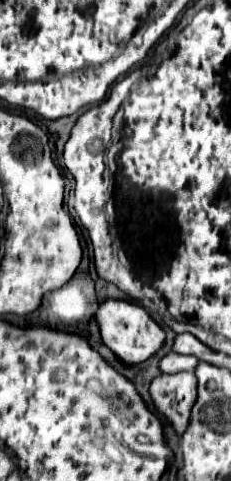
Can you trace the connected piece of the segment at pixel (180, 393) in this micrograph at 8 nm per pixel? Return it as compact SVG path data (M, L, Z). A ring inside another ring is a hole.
M183 371L175 375L159 375L151 381L149 395L155 409L181 435L183 427L187 427L191 403L195 403L195 373Z

